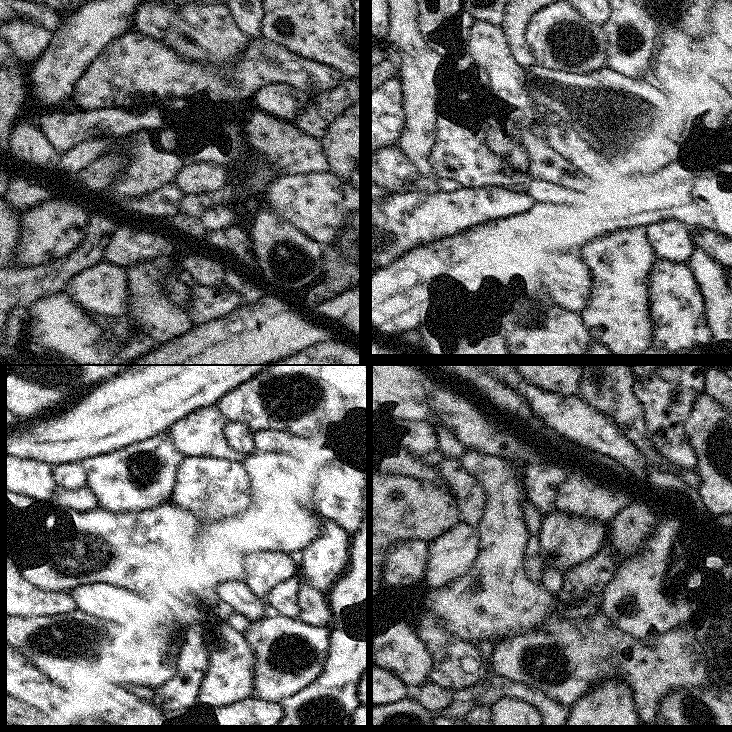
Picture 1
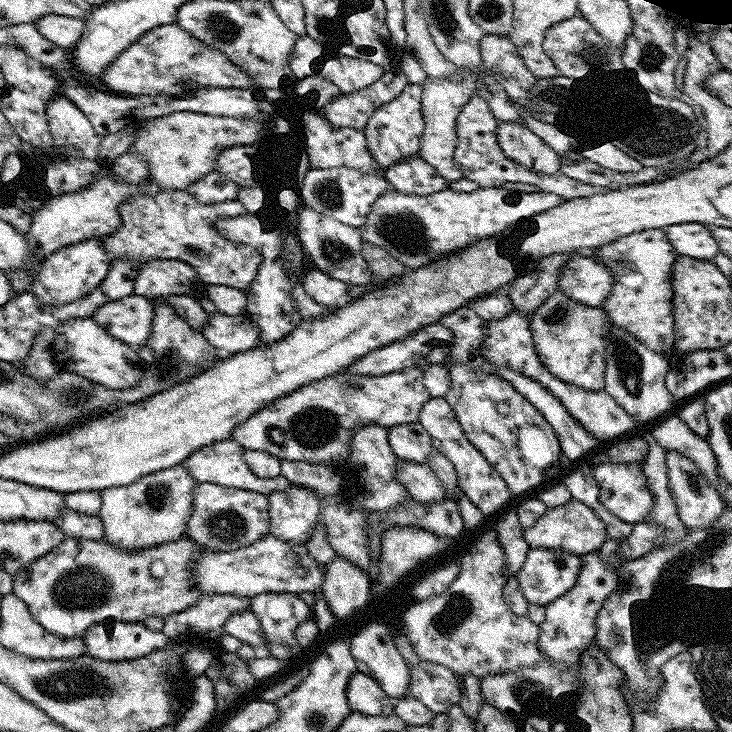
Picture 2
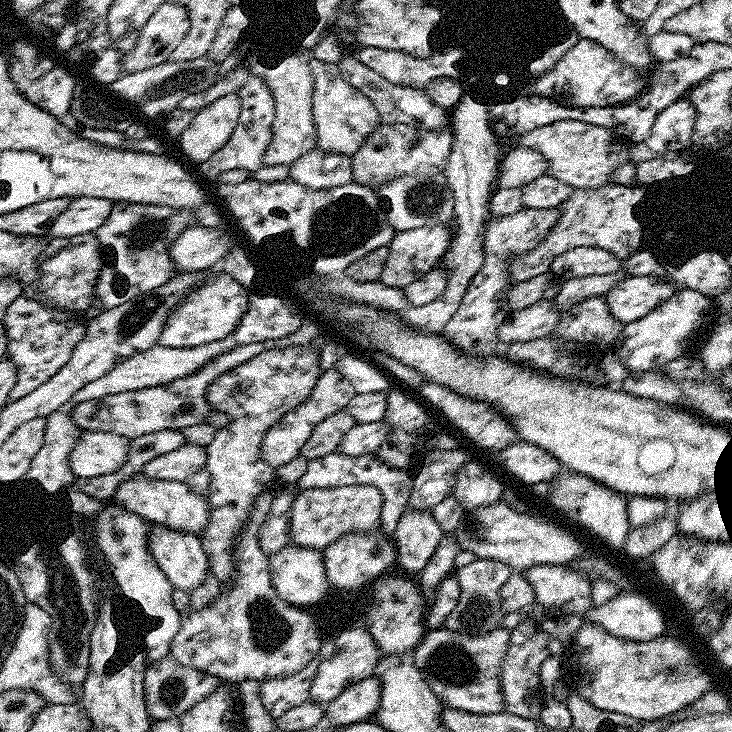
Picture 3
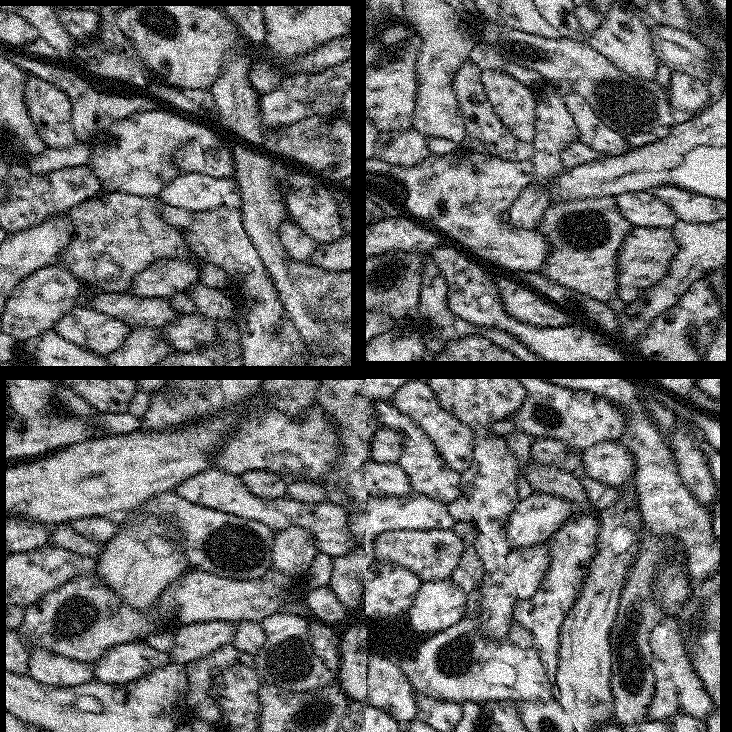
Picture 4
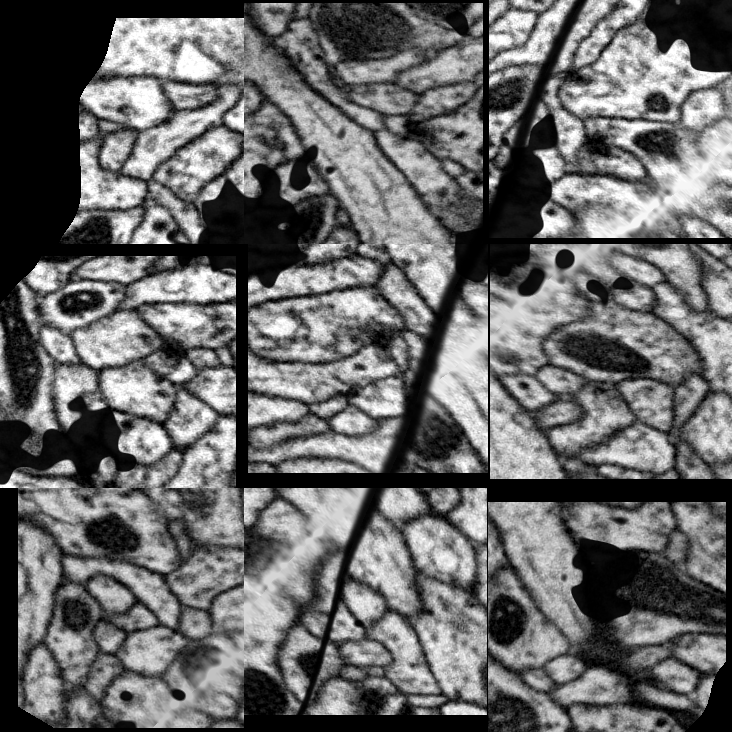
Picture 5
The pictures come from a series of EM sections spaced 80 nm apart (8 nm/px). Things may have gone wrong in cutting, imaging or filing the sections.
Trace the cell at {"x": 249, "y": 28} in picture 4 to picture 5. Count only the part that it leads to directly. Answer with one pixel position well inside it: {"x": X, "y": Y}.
{"x": 702, "y": 106}

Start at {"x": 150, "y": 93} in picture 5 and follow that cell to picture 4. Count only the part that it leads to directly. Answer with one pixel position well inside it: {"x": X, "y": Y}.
{"x": 707, "y": 246}

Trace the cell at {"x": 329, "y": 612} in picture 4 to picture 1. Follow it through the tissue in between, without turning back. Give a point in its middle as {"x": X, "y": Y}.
{"x": 314, "y": 611}

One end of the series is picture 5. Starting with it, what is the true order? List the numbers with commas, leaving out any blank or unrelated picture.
5, 1, 2, 3, 4

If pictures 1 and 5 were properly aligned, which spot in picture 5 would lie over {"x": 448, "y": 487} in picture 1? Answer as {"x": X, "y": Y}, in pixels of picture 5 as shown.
{"x": 302, "y": 447}

